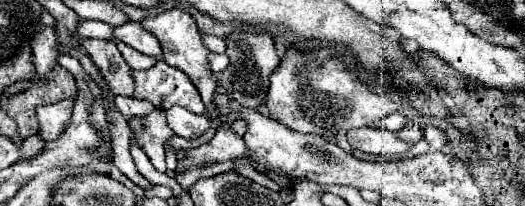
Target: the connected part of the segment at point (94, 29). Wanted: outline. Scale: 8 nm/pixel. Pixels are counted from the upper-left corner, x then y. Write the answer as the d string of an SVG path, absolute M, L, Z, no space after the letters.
M83 21L79 33L83 37L93 37L93 39L113 39L113 27L101 21Z

